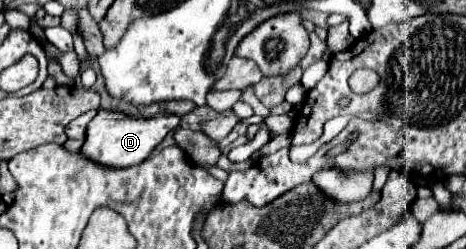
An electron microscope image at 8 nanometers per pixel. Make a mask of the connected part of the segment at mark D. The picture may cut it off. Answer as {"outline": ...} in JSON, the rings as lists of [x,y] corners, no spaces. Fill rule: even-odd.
{"outline":[[[98,109],[96,117],[88,125],[82,153],[106,167],[132,167],[142,163],[152,153],[152,149],[160,145],[166,133],[170,133],[180,125],[180,117],[164,113],[164,115],[154,115],[150,119],[144,119],[144,117],[130,119],[122,111],[112,111],[112,117],[108,117],[108,123],[112,123],[114,127],[106,127],[106,109]]]}

